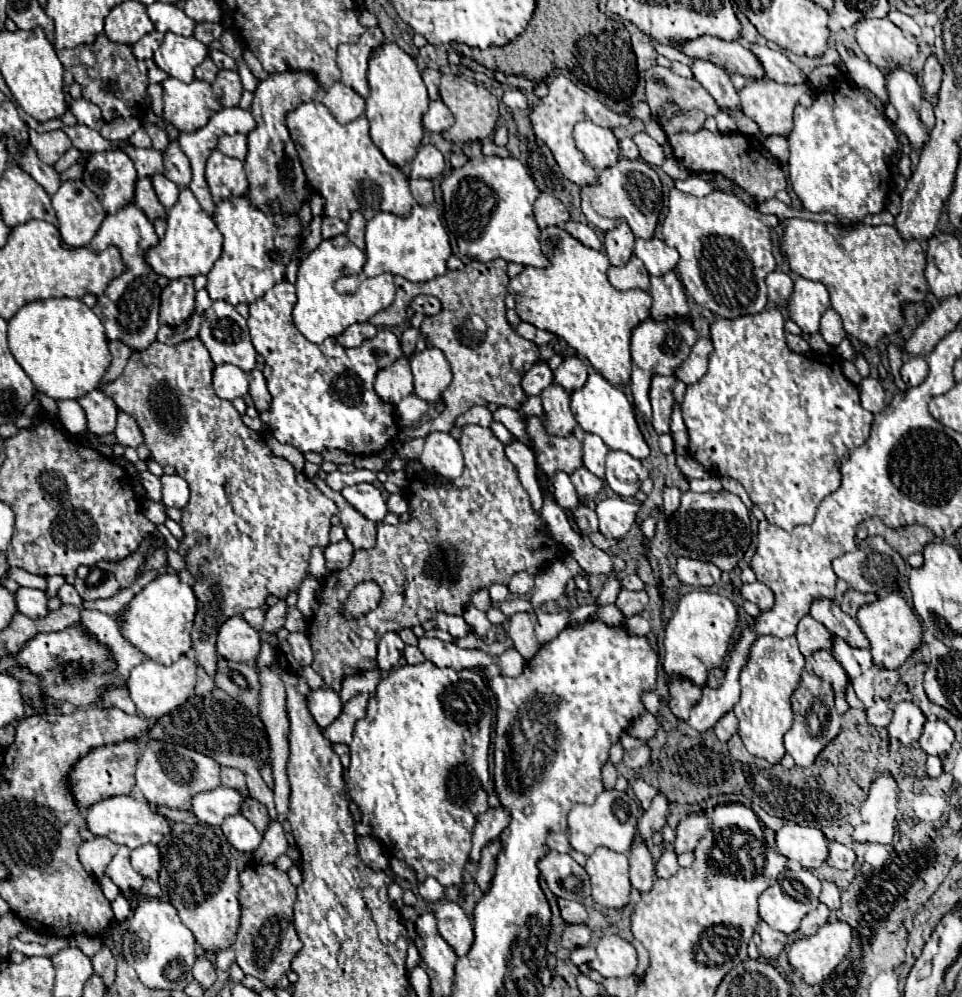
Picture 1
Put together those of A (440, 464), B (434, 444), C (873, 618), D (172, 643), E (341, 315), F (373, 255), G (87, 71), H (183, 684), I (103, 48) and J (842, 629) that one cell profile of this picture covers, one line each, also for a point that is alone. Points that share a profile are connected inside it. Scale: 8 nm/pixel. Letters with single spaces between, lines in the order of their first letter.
A B
C
D
E
F
G I
H
J

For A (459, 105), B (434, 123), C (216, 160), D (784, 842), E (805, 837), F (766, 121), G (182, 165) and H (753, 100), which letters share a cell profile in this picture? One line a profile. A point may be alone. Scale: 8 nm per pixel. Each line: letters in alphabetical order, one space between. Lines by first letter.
A
B
C
D E
F H
G

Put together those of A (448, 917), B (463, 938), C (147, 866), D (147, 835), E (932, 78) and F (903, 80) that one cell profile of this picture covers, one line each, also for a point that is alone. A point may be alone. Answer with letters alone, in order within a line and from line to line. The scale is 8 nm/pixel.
A B
C
D
E
F

